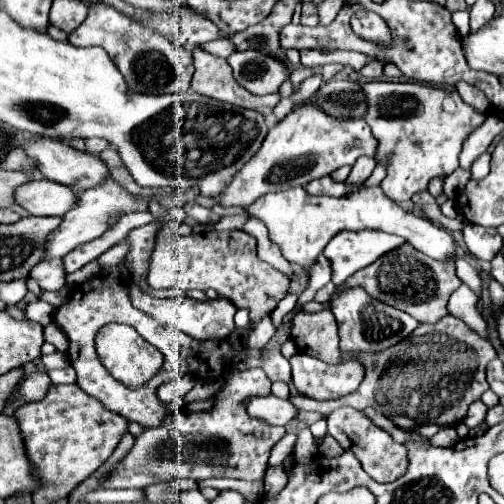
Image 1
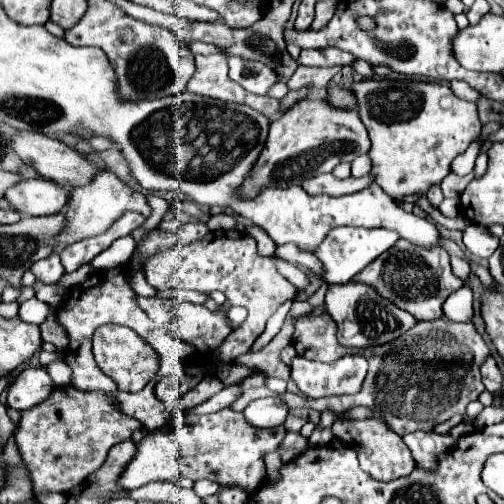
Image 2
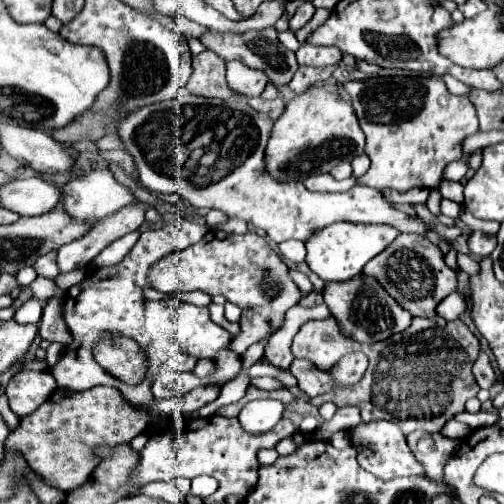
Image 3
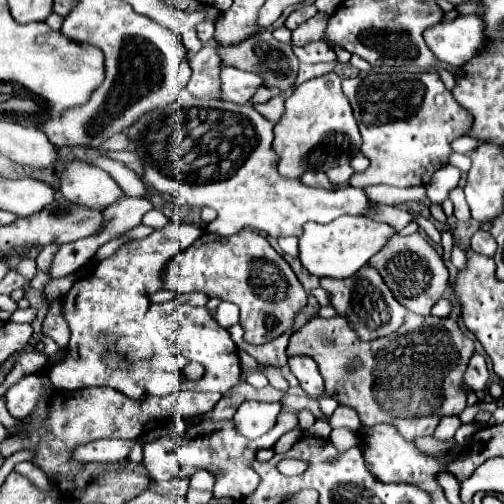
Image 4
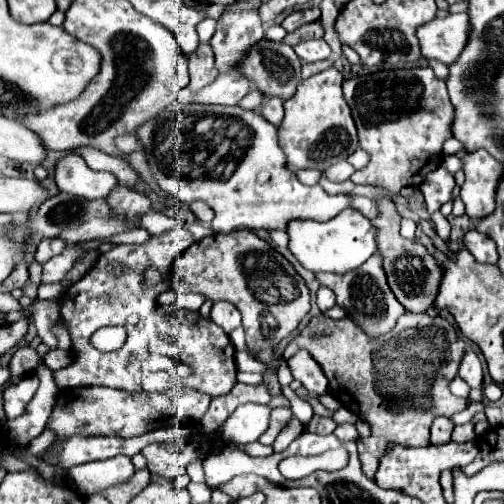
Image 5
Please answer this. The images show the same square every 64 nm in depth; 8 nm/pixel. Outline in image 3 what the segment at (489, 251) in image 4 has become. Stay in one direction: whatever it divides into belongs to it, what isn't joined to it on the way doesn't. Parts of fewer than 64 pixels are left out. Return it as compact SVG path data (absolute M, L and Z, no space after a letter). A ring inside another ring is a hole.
M473 232L468 238L468 244L470 244L470 250L472 254L476 256L490 256L492 250L496 248L496 238L492 234L484 234L484 232Z

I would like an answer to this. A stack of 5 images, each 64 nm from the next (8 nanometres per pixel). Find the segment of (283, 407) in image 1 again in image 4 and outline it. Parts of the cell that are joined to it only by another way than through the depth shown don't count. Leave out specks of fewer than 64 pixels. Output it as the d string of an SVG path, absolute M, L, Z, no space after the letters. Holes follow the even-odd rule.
M242 402L232 418L236 432L244 438L260 438L274 426L280 408L278 402Z

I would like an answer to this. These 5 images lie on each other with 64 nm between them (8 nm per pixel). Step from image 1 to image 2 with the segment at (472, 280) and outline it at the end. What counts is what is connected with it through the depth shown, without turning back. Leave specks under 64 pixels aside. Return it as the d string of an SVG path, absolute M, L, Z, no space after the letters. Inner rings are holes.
M451 258L450 264L452 267L452 271L458 278L461 280L466 280L468 278L468 274L470 274L470 266L466 260L461 258Z

